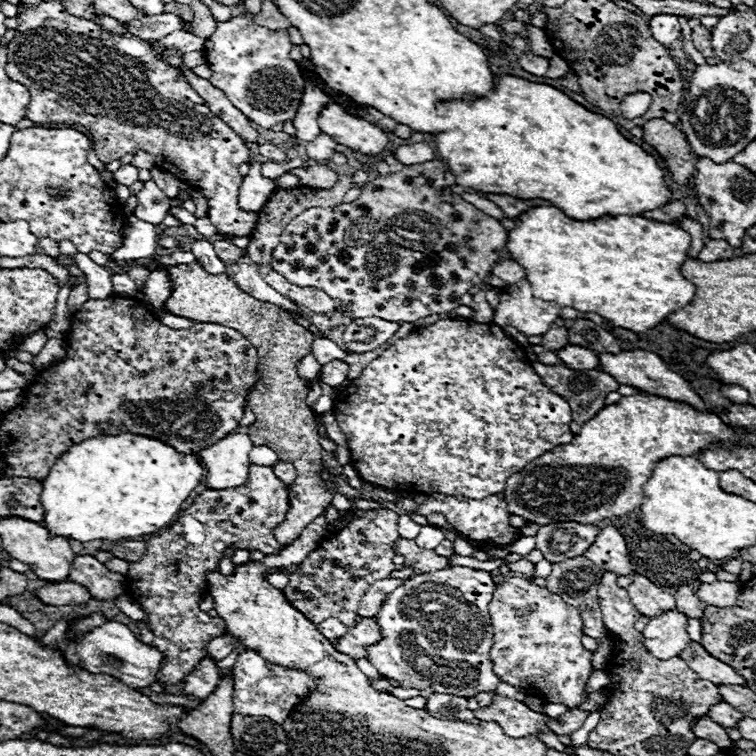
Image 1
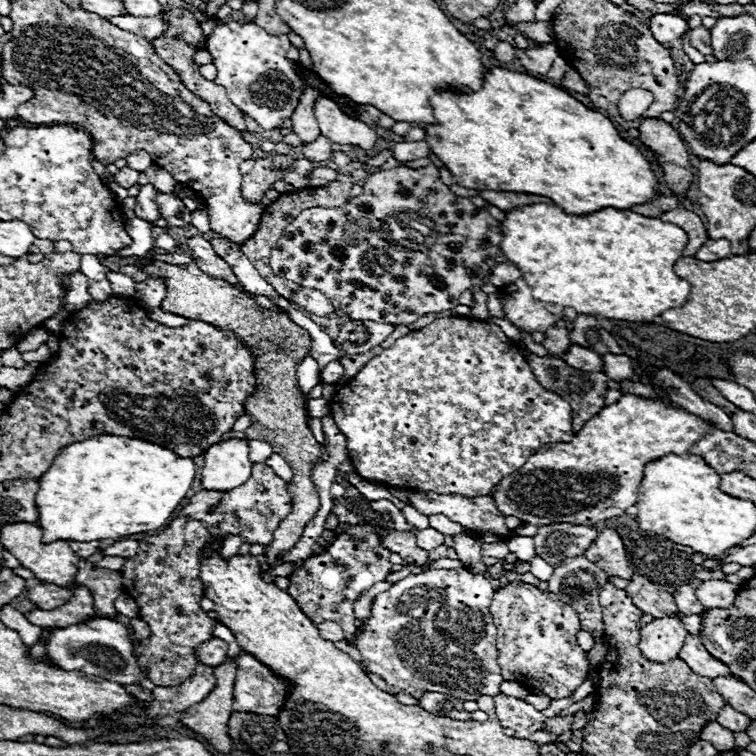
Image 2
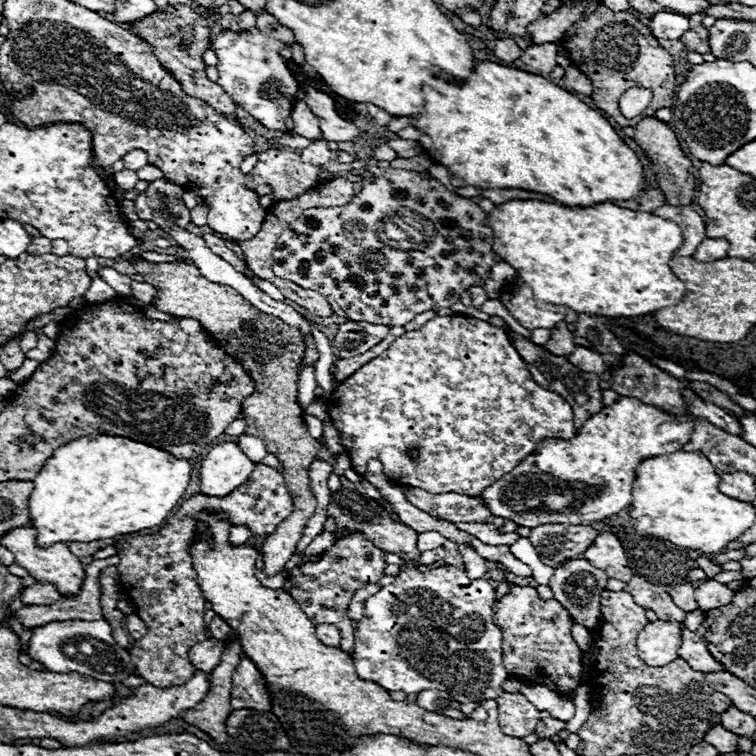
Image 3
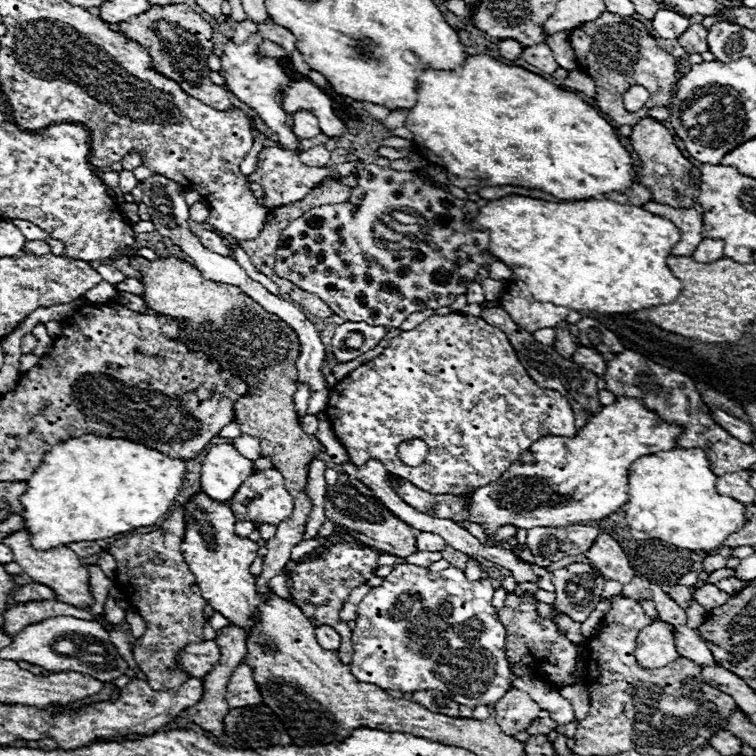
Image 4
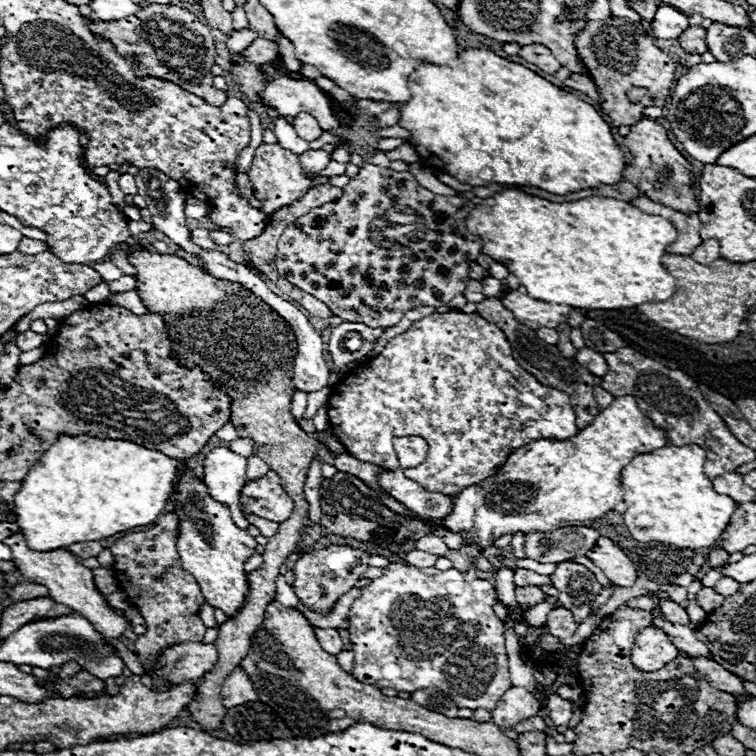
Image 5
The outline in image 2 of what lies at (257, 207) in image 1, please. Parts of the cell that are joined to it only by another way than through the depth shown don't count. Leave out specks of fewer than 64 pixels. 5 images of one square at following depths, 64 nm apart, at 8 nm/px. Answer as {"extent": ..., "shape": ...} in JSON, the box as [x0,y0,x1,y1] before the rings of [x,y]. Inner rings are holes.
{"extent":[244,154,314,204],"shape":[[[266,154],[254,162],[254,168],[244,174],[244,198],[260,204],[262,196],[276,180],[286,180],[286,194],[300,192],[308,188],[308,174],[314,170],[304,158],[294,158],[290,154]]]}

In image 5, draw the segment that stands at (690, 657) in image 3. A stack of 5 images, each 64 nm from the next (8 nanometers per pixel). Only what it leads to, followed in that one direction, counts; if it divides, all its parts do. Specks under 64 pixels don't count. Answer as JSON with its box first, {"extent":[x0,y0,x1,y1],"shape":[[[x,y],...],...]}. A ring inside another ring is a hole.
{"extent":[648,594,710,656],"shape":[[[648,594],[648,598],[652,600],[654,604],[654,610],[652,610],[652,626],[654,628],[660,628],[666,632],[666,636],[670,636],[670,642],[676,644],[676,648],[688,656],[710,656],[710,650],[706,648],[704,642],[700,642],[696,638],[696,630],[694,628],[686,628],[686,626],[680,626],[680,624],[670,624],[666,618],[662,618],[662,612],[660,612],[660,600],[656,594]]]}

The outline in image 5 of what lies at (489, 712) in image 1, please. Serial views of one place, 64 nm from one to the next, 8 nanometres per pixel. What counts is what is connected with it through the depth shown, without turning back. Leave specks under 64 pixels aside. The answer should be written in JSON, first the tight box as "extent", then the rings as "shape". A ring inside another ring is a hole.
{"extent":[490,686,542,728],"shape":[[[512,686],[504,692],[502,700],[498,700],[498,706],[490,712],[490,720],[502,728],[512,728],[520,720],[536,716],[540,708],[542,706],[534,694],[530,694],[526,688]]]}

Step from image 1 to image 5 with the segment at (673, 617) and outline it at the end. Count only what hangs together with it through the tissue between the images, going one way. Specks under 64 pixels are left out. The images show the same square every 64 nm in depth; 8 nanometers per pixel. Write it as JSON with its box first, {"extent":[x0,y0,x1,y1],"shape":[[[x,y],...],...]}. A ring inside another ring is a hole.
{"extent":[632,626,678,672],"shape":[[[648,626],[636,636],[632,648],[632,664],[642,672],[654,672],[678,658],[678,654],[678,648],[668,640],[662,630]]]}

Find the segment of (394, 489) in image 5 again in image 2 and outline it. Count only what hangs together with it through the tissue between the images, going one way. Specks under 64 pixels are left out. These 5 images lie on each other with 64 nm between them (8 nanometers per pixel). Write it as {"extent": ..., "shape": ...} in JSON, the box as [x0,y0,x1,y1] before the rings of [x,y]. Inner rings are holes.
{"extent":[408,490,510,538],"shape":[[[410,490],[408,502],[414,504],[414,508],[418,512],[424,512],[426,516],[444,514],[446,518],[466,526],[474,534],[492,530],[502,538],[510,536],[510,530],[504,524],[504,516],[496,510],[496,504],[490,496],[470,500],[459,494],[436,494]]]}

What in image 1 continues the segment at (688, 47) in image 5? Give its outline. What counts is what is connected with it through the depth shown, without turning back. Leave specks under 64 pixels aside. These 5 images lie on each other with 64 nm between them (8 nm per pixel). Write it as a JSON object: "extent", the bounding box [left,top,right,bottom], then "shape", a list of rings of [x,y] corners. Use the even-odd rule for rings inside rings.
{"extent":[692,24,714,58],"shape":[[[702,24],[692,30],[692,42],[694,42],[694,48],[696,48],[704,58],[714,56],[714,50],[712,50],[712,46],[710,46],[710,30],[704,28]]]}

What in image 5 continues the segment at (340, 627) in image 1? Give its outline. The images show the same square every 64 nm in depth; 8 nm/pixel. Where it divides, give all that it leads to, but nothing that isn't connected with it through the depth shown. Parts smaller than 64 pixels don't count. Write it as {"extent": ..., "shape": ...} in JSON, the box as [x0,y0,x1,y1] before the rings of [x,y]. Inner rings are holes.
{"extent":[314,628,342,656],"shape":[[[314,628],[314,634],[318,636],[318,642],[322,644],[322,648],[326,648],[326,652],[334,652],[334,656],[338,652],[342,652],[342,640],[338,630],[332,628]]]}

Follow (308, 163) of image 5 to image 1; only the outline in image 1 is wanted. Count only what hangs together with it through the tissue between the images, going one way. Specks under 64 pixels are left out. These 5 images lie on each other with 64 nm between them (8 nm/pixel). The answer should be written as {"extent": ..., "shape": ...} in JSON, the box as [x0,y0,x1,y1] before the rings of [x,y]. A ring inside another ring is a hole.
{"extent":[306,134,336,162],"shape":[[[318,134],[310,144],[306,144],[308,158],[316,160],[316,162],[328,160],[334,152],[336,152],[336,142],[326,134]]]}

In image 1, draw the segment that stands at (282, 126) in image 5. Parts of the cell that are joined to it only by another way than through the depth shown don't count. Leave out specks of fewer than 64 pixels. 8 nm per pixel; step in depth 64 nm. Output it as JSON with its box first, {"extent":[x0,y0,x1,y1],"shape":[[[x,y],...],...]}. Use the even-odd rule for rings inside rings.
{"extent":[204,16,304,130],"shape":[[[244,16],[218,22],[214,34],[204,44],[208,66],[214,72],[210,82],[220,88],[248,120],[266,130],[274,124],[292,120],[300,106],[304,78],[298,64],[290,58],[290,50],[292,42],[286,30],[272,32]]]}

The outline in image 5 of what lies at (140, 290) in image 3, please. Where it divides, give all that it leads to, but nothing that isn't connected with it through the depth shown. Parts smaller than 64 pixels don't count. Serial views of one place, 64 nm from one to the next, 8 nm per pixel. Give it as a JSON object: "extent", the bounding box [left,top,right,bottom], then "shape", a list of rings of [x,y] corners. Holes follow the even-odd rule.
{"extent":[108,276,136,294],"shape":[[[122,276],[122,278],[118,278],[118,280],[112,280],[112,282],[108,282],[110,284],[110,290],[116,294],[116,292],[126,292],[126,290],[134,290],[136,288],[136,280],[134,280],[134,276]]]}

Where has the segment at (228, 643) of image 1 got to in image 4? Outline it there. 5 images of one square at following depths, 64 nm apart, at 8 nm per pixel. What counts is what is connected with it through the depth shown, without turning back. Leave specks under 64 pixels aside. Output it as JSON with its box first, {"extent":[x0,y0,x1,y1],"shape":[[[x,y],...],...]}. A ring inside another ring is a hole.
{"extent":[178,640,220,678],"shape":[[[208,640],[188,644],[188,648],[184,648],[178,654],[178,668],[184,670],[188,676],[202,678],[218,664],[218,660],[220,660],[220,648],[216,640]]]}

